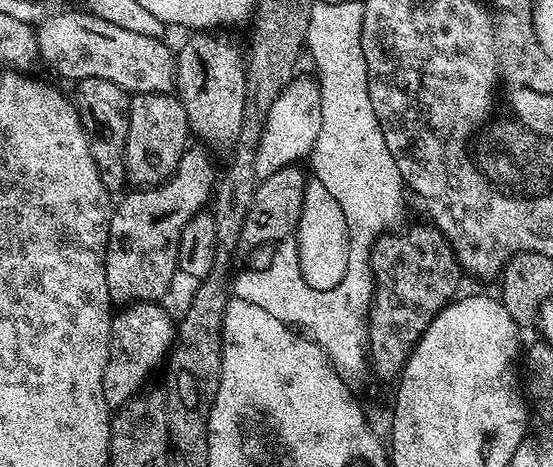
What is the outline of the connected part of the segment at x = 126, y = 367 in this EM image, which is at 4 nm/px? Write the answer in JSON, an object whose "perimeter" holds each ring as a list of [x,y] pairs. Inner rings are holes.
{"perimeter":[[[132,302],[111,317],[112,342],[104,371],[104,397],[109,406],[123,406],[145,387],[148,375],[169,355],[177,339],[173,317],[156,302]]]}

